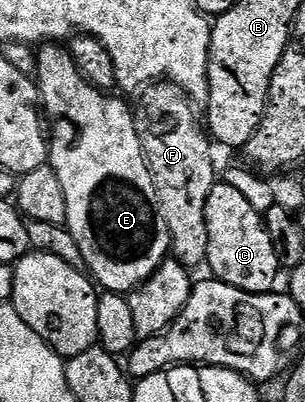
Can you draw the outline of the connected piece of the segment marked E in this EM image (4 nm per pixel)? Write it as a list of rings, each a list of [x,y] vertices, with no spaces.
[[[44,44],[38,54],[39,100],[49,122],[49,163],[53,171],[57,171],[57,179],[61,179],[61,191],[65,191],[65,227],[73,239],[77,239],[77,247],[81,247],[87,264],[86,272],[100,290],[124,295],[133,293],[151,278],[163,261],[168,260],[171,251],[169,227],[165,227],[165,219],[159,214],[157,187],[137,135],[136,114],[134,117],[130,107],[118,101],[115,95],[102,93],[88,83],[62,44]]]

